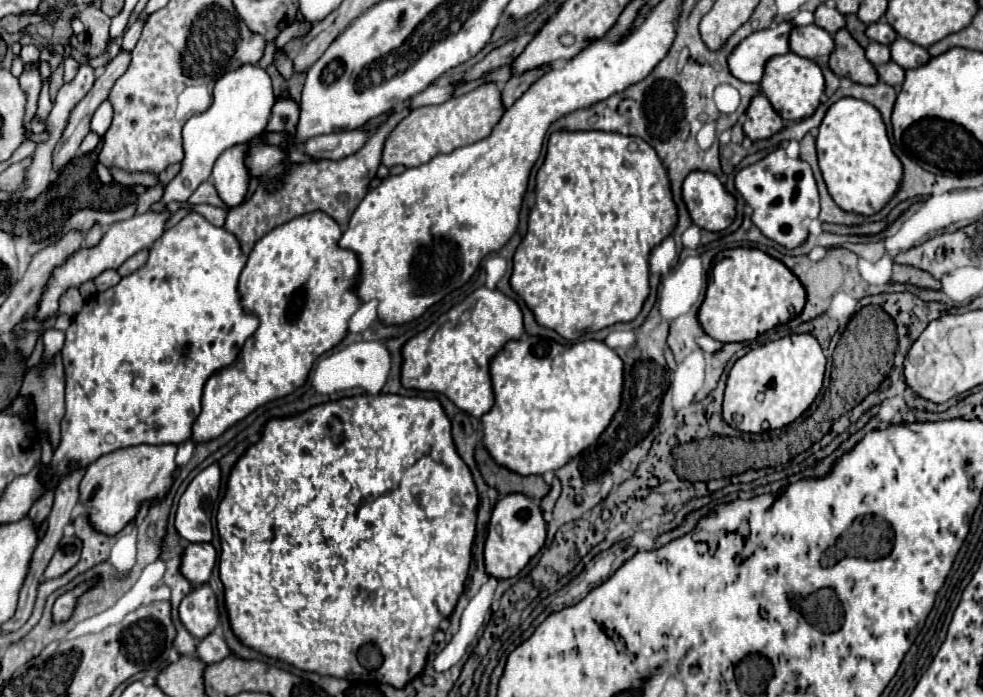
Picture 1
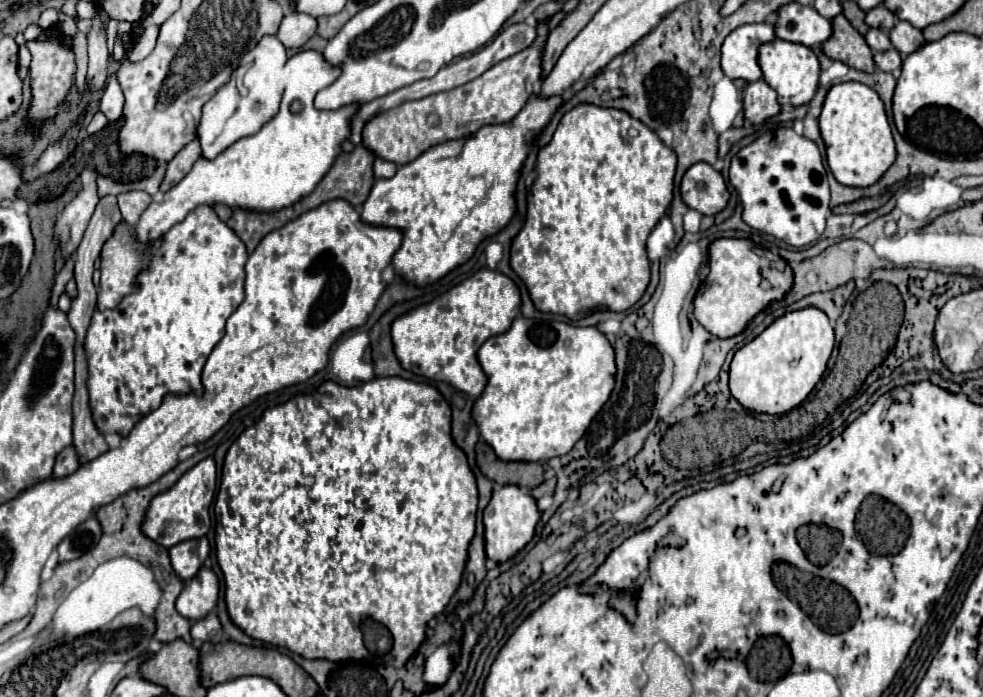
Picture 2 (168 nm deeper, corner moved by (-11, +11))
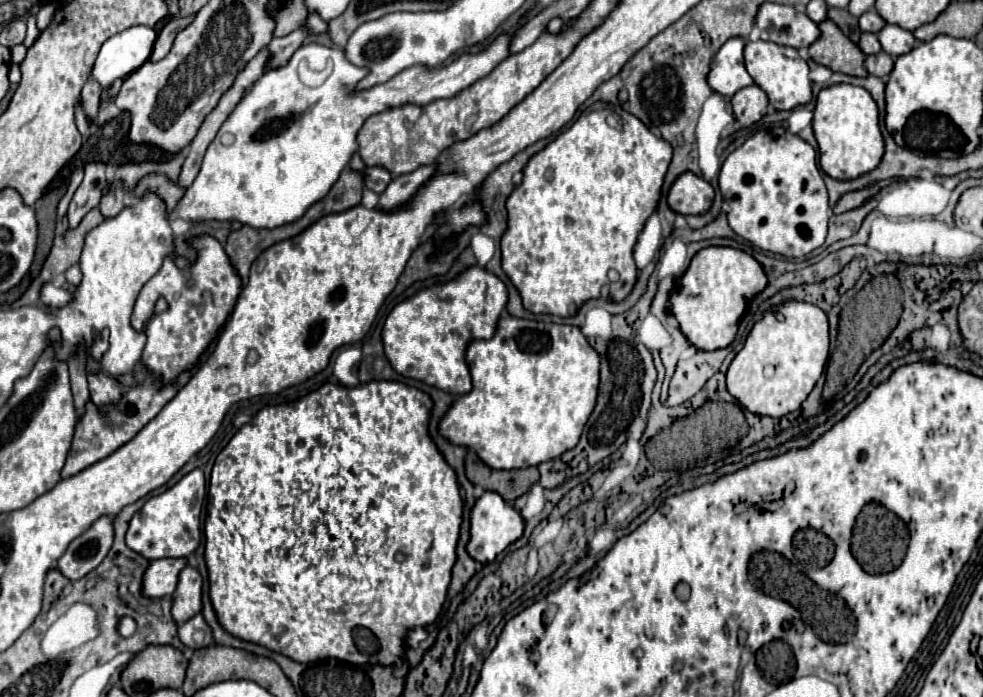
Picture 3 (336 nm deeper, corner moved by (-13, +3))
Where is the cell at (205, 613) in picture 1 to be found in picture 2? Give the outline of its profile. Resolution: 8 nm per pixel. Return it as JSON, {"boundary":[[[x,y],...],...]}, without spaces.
{"boundary":[[[201,567],[199,573],[185,583],[183,591],[175,601],[175,607],[183,617],[195,621],[203,619],[207,613],[213,611],[213,607],[217,605],[217,597],[219,597],[219,581],[215,573],[211,569]]]}

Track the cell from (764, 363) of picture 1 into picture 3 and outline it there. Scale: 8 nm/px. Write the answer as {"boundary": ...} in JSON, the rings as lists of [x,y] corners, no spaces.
{"boundary":[[[787,301],[783,307],[779,307],[779,313],[783,315],[783,321],[779,321],[775,313],[765,313],[765,317],[753,325],[745,347],[737,353],[727,369],[727,391],[755,415],[783,417],[797,411],[813,391],[829,357],[829,321],[825,311],[811,303]]]}

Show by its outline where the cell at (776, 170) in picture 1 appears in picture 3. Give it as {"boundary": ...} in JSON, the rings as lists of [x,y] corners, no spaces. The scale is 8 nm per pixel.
{"boundary":[[[773,127],[749,137],[725,159],[719,173],[719,189],[725,203],[731,207],[727,213],[729,225],[739,237],[751,241],[753,245],[783,257],[805,257],[825,243],[827,223],[833,211],[829,207],[829,195],[821,171],[817,167],[817,153],[799,135],[793,135],[783,127]]]}

